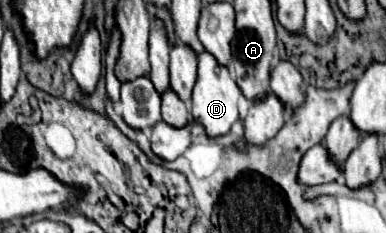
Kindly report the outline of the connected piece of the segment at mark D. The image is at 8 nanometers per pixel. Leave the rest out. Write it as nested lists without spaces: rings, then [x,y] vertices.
[[[210,53],[198,55],[198,81],[192,91],[192,119],[204,127],[208,137],[226,135],[238,121],[238,99],[240,89],[226,67],[218,65]]]

